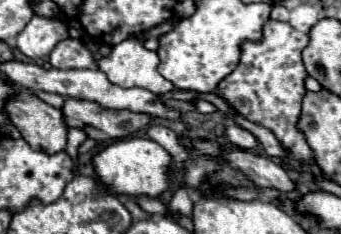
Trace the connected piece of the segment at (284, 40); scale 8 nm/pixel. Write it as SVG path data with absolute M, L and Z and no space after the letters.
M267 21L263 27L263 39L259 43L243 43L239 67L217 87L217 95L221 95L239 115L271 129L297 161L313 159L307 141L295 131L295 119L299 119L299 107L307 91L307 71L301 61L301 51L307 45L307 39L307 33L297 31L289 23Z

